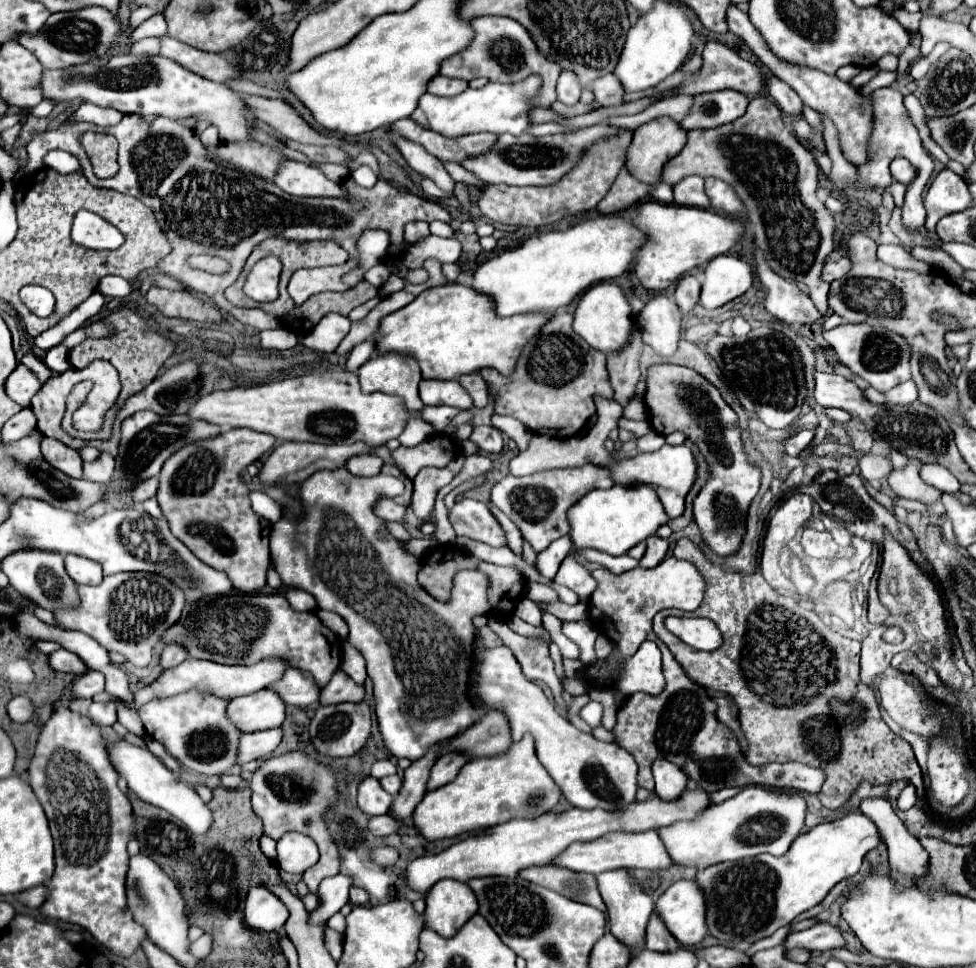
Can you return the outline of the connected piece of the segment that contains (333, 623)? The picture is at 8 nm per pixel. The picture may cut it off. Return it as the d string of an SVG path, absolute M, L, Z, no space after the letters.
M322 609L316 610L317 616L322 623L330 628L338 637L345 639L348 635L349 629L346 622L338 614Z

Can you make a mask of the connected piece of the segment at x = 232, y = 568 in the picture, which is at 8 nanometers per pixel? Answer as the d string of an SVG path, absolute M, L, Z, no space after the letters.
M234 428L214 438L186 444L164 462L158 474L156 498L172 534L202 562L214 570L226 572L234 588L246 594L258 592L266 586L266 572L270 566L270 522L254 514L250 506L250 490L240 474L248 464L272 450L274 442L276 438L270 434Z

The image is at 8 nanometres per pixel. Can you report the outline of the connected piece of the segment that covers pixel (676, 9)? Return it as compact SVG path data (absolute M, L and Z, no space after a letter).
M656 2L654 8L640 16L638 22L630 28L618 66L614 68L614 76L622 82L624 92L630 94L654 88L672 72L676 72L692 50L692 36L692 24L678 2Z

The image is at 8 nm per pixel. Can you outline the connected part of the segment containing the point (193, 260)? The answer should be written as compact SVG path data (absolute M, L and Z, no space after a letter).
M190 256L188 264L192 268L204 270L204 272L212 272L212 274L224 274L224 272L230 270L228 262L222 260L222 258L216 258L216 256Z

